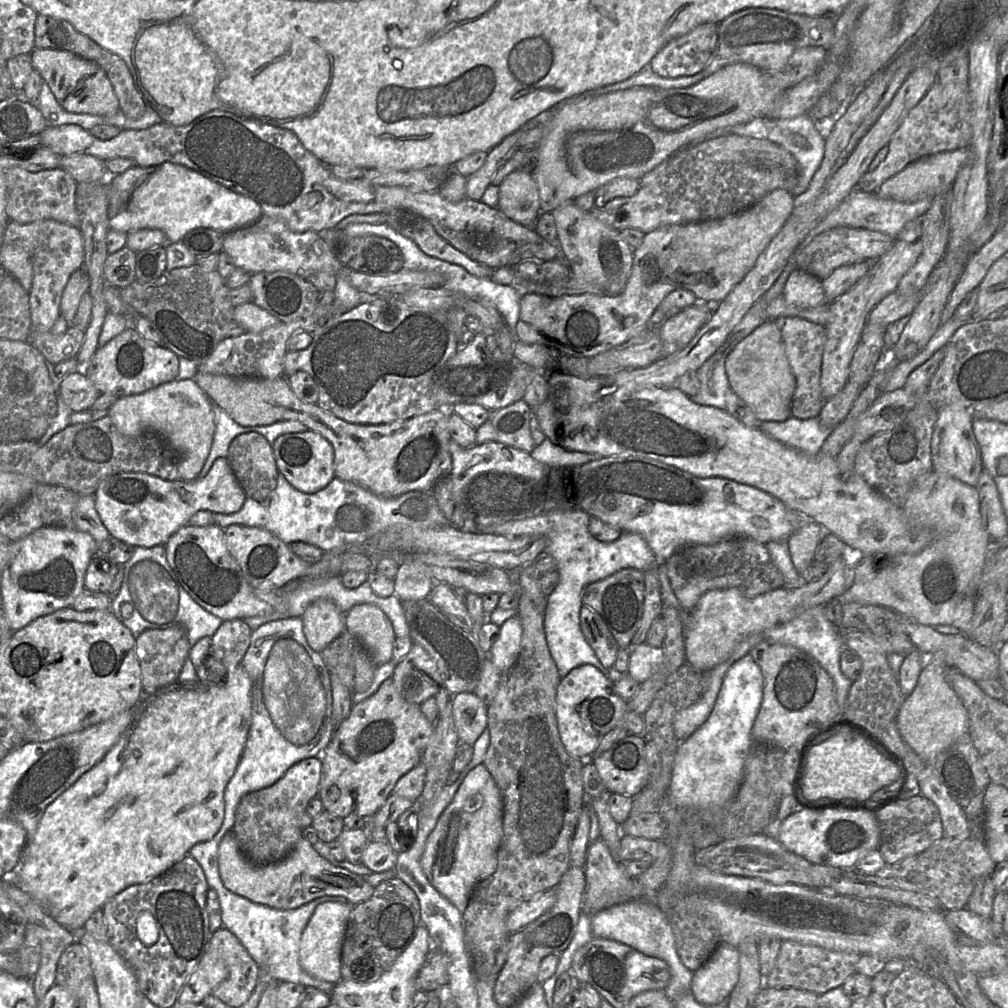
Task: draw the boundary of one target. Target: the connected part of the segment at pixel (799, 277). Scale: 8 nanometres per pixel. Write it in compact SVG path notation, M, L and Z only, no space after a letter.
M795 269L789 276L784 288L784 298L788 304L803 309L826 304L822 280L802 269Z

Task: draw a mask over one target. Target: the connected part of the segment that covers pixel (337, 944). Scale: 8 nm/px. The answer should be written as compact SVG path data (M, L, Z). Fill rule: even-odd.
M326 902L319 905L305 927L299 948L299 963L310 976L337 984L341 979L341 951L347 924L354 905Z

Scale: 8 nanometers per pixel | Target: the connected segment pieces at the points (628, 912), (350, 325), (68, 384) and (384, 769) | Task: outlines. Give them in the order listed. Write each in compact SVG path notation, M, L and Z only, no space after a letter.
M630 900L593 914L590 921L593 938L614 940L647 956L666 962L670 969L671 979L665 992L674 1004L680 996L691 991L694 972L682 963L670 923L656 903L648 900Z
M396 295L370 297L354 308L348 310L337 319L331 321L325 327L312 333L312 342L306 349L293 352L287 351L283 363L284 377L290 376L297 371L308 373L315 381L319 390L318 407L349 423L378 425L429 413L437 409L430 397L430 383L432 376L438 367L444 364L456 353L458 346L457 339L448 321L447 312L448 311L411 307Z
M77 370L69 373L61 379L60 395L65 404L72 411L86 411L91 408L101 393L95 388L92 382L84 375L83 370Z
M388 678L383 681L378 690L372 696L358 704L353 704L349 716L337 726L332 739L321 754L322 771L319 793L317 796L322 801L323 809L330 814L342 819L350 814L355 814L362 818L369 818L373 816L384 805L387 798L392 794L393 788L397 781L421 762L423 751L428 745L433 731L434 724L425 718L420 710L420 705L408 703L397 691L392 678Z

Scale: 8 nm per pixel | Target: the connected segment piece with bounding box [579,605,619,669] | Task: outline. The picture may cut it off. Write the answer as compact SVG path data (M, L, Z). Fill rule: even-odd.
M582 605L579 611L579 623L587 644L591 647L600 663L607 669L613 667L619 647L603 618L589 607Z

